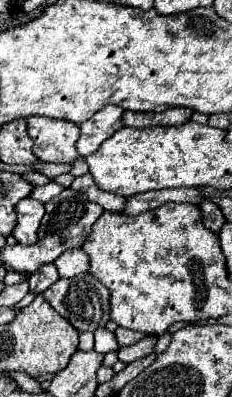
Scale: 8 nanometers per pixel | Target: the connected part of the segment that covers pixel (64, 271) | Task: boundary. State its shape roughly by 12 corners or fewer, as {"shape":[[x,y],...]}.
{"shape":[[81,248],[63,252],[55,260],[61,278],[75,278],[89,270]]}

